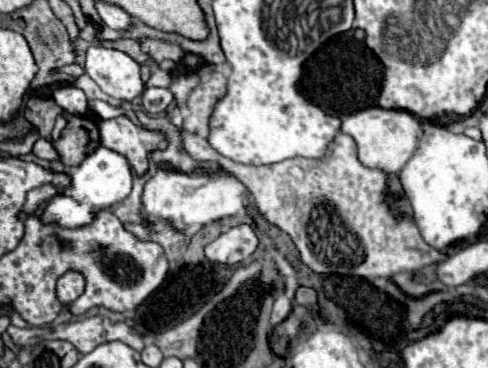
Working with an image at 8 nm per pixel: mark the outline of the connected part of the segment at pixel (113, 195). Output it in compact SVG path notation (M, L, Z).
M99 146L71 172L69 186L61 188L53 198L47 200L47 206L39 216L41 224L57 224L61 228L87 226L95 220L97 212L125 200L131 192L131 182L133 182L133 174L127 158L115 154L113 150L107 150L105 146Z

